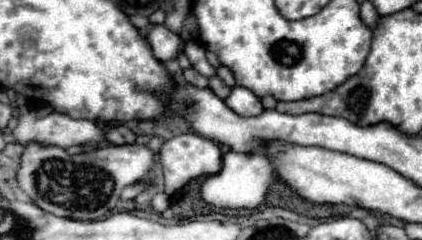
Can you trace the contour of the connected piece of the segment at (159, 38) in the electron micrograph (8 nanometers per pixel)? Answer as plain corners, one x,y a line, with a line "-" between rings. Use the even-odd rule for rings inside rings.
154,26
148,34
146,34
146,40
152,48
152,54
162,60
162,62
168,62
168,60
176,60
178,54
182,52
182,46
180,46
180,36
174,34
172,30
168,30
166,26

